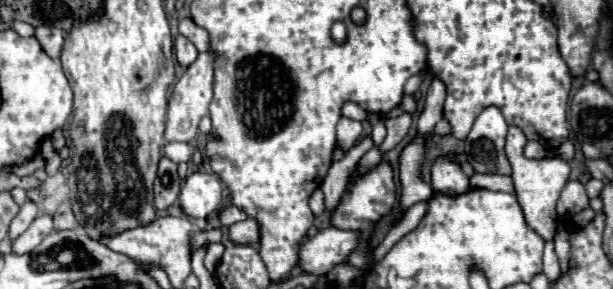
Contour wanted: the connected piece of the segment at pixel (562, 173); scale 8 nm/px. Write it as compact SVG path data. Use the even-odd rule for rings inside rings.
M512 126L506 138L506 156L512 164L512 180L514 180L514 196L518 204L522 204L522 214L526 216L526 224L534 228L544 240L552 240L554 232L558 228L558 218L556 218L556 202L562 192L562 188L568 182L568 174L571 172L569 162L554 156L544 158L544 160L528 160L522 150L526 144L526 136L522 134L520 128Z

